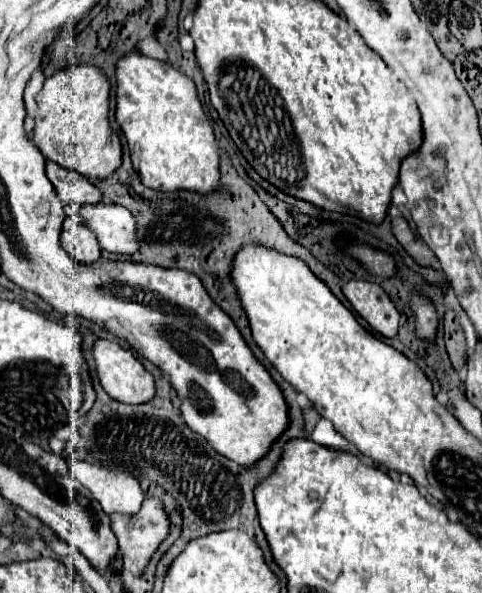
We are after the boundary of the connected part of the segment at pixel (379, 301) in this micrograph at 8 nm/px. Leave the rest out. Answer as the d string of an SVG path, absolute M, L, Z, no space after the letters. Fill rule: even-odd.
M348 281L342 287L346 299L368 325L384 337L396 337L400 313L384 293L384 289L370 281Z

